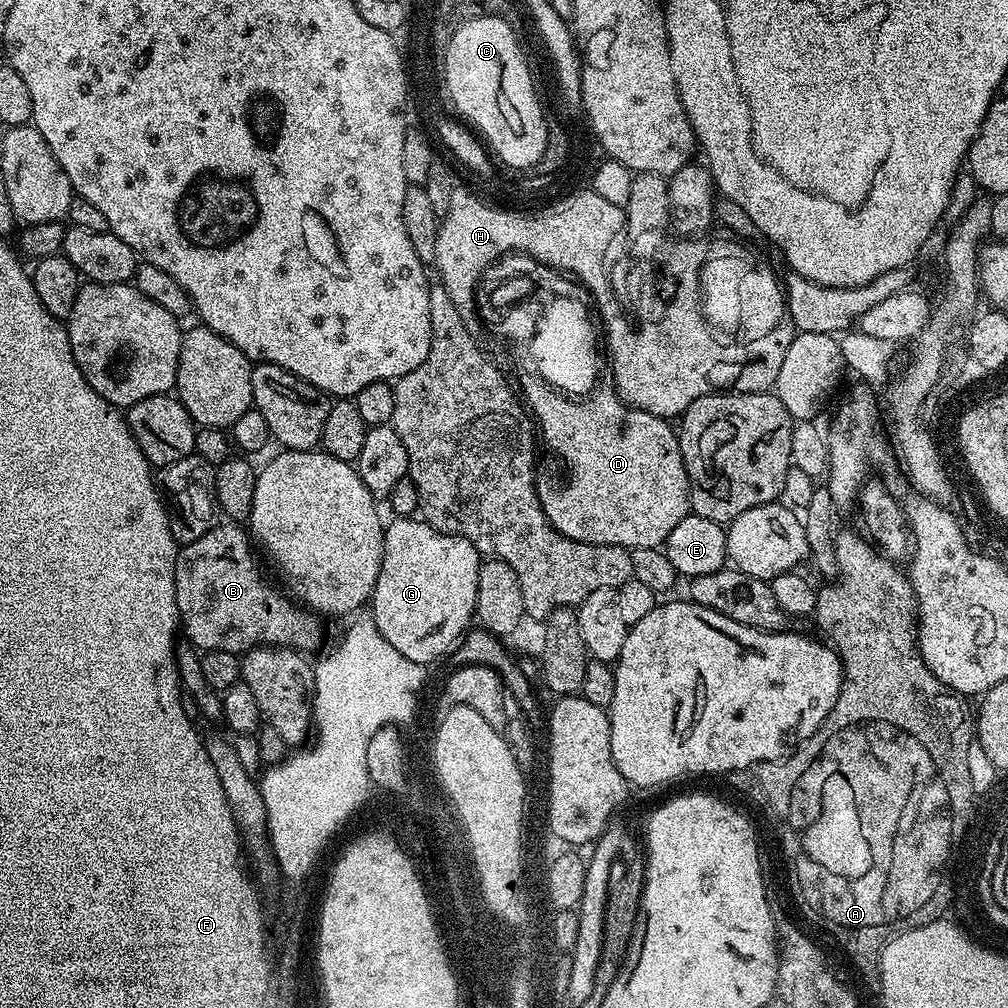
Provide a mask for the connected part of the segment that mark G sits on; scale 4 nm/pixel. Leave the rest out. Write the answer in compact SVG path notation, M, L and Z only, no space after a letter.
M396 518L384 529L384 553L380 573L372 591L370 615L382 638L410 662L431 666L439 656L447 657L454 645L469 631L476 614L480 551L466 538L431 528L423 518Z

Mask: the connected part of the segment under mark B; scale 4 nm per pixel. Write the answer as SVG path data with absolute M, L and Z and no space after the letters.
M236 522L217 523L202 538L179 549L176 605L183 635L193 647L204 652L243 654L257 646L287 646L297 650L314 647L320 640L321 621L260 580L260 568L252 553L253 541L240 528L243 527Z

